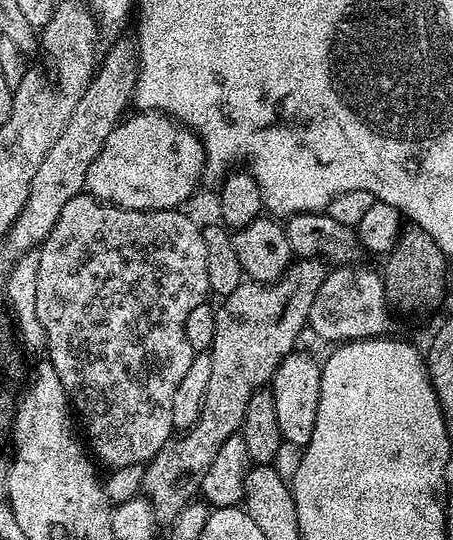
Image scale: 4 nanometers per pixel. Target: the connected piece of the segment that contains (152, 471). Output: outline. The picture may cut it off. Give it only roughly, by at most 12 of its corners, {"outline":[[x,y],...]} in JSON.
{"outline":[[296,259],[215,306],[190,428],[143,466],[171,523],[305,332],[329,266]]}

